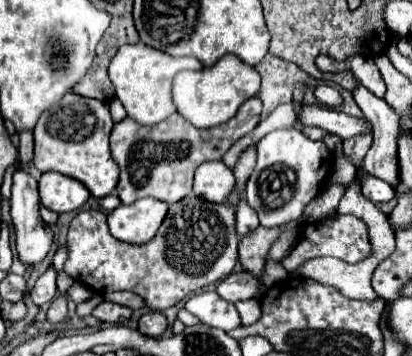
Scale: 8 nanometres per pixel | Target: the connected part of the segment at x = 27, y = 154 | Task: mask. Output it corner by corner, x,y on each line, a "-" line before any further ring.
23,131
23,133
19,133
19,137
21,137
21,145
19,145
21,163
29,163
33,159
33,133

